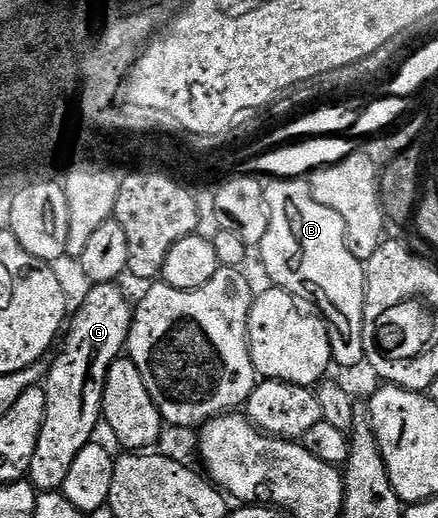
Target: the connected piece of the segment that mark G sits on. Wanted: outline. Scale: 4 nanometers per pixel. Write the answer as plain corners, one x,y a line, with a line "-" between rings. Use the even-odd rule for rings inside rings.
117,283
96,284
82,300
78,313
73,313
68,331
61,341
62,350
44,376
46,390
46,413
40,438
36,442
36,454
28,479
39,493
57,492
76,454
95,439
94,431
102,420
102,399
108,370
112,362
123,355
130,339
130,324
134,320
132,304
126,301
-
74,320
74,322
73,322
-
70,328
70,333
69,332

